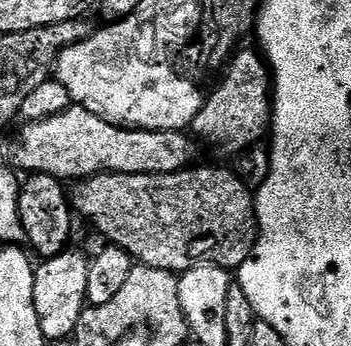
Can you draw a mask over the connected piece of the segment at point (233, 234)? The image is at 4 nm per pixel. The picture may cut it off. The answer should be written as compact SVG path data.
M190 166L179 172L158 172L154 175L98 172L74 183L71 208L78 217L90 220L110 245L121 248L137 264L180 274L197 264L217 264L236 270L257 245L257 206L255 196L236 173L225 168Z

